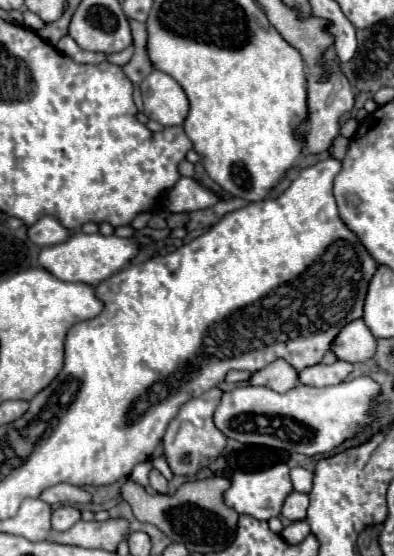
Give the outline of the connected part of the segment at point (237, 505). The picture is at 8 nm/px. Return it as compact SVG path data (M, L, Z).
M280 462L268 470L262 472L236 472L232 476L232 486L224 494L224 502L234 508L238 514L248 514L256 520L270 520L272 516L280 516L282 504L286 496L292 492L292 482L290 482L290 468L288 464Z

